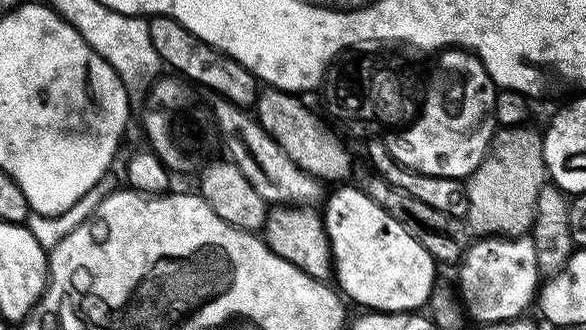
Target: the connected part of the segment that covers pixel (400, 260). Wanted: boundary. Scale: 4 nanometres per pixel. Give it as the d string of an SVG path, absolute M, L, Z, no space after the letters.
M344 187L333 188L336 190L327 194L324 207L322 205L334 281L339 292L349 302L357 301L368 311L411 313L423 310L438 285L437 260L402 223L368 197L363 188L340 188Z

